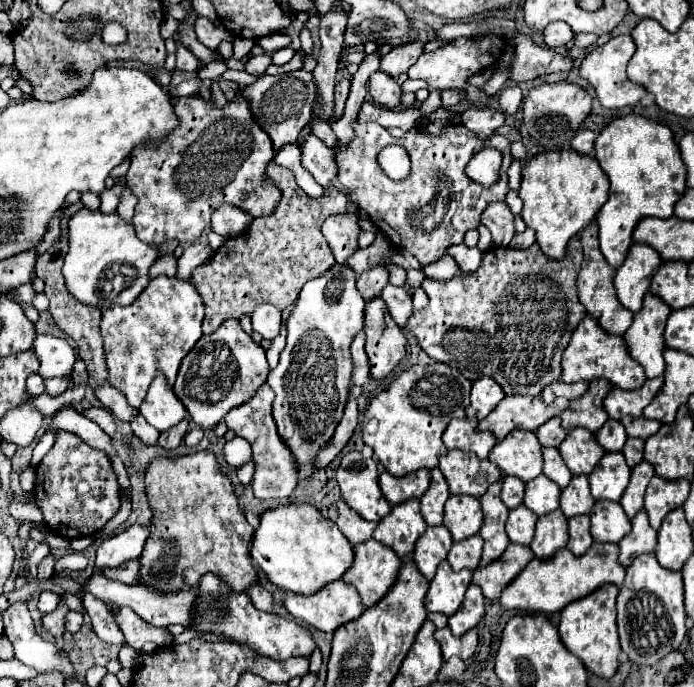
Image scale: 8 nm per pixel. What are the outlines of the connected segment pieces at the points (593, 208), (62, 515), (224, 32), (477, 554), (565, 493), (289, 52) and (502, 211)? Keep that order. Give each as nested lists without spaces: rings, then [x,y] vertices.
[[[551,150],[535,154],[523,166],[519,198],[525,202],[521,218],[537,234],[543,254],[561,260],[569,238],[581,232],[609,198],[609,180],[593,156],[575,150]]]
[[[57,432],[53,448],[43,456],[35,474],[35,504],[41,508],[45,524],[67,540],[99,532],[121,506],[119,482],[107,454],[87,446],[71,432]]]
[[[197,16],[197,20],[195,20],[195,34],[197,34],[199,42],[203,42],[211,50],[217,50],[217,46],[223,40],[233,40],[235,38],[225,26],[219,26],[217,28],[213,22],[209,22],[203,16]]]
[[[479,534],[471,536],[467,540],[461,540],[461,542],[453,542],[447,560],[455,572],[459,572],[463,568],[475,570],[481,560],[481,548],[483,548],[483,538]]]
[[[571,478],[569,486],[561,490],[561,510],[567,518],[577,516],[577,514],[589,514],[595,504],[595,498],[591,496],[589,490],[589,480],[587,478]]]
[[[285,47],[272,54],[272,63],[275,65],[284,65],[294,56],[295,51],[290,47]]]
[[[493,202],[485,214],[481,216],[481,224],[491,232],[495,246],[507,248],[511,238],[515,236],[513,228],[513,212],[505,202]]]

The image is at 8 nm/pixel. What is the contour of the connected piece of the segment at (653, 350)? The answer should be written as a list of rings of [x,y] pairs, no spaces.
[[[655,294],[643,298],[643,308],[635,314],[633,324],[623,334],[631,356],[645,368],[647,378],[657,378],[665,372],[665,322],[671,314],[671,308]]]

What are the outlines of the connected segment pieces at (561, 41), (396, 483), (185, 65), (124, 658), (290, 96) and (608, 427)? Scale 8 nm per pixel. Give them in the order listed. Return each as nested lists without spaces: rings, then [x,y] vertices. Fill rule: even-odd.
[[[551,22],[551,26],[543,30],[543,38],[549,48],[557,48],[557,46],[565,46],[573,38],[573,32],[567,26],[567,22]]]
[[[427,468],[401,478],[395,478],[389,472],[383,472],[379,476],[383,496],[387,498],[387,502],[391,502],[391,506],[397,506],[409,498],[421,498],[427,492],[429,482],[431,482],[431,470]]]
[[[181,44],[177,46],[177,70],[183,70],[183,72],[197,72],[201,66],[199,66],[199,58],[195,58],[187,48],[183,48]]]
[[[123,646],[121,648],[121,652],[119,652],[119,662],[121,662],[121,666],[123,668],[129,668],[129,670],[135,670],[135,668],[139,668],[139,664],[135,662],[137,658],[135,658],[135,654],[139,654],[135,648],[131,648],[131,646]]]
[[[301,68],[301,70],[289,72],[289,74],[281,74],[281,76],[261,76],[261,78],[257,78],[257,82],[247,86],[243,90],[243,94],[251,104],[251,112],[253,112],[255,120],[273,140],[273,148],[279,150],[285,144],[297,142],[299,132],[311,120],[311,110],[313,110],[317,92],[315,92],[311,72]]]
[[[607,420],[603,428],[595,432],[597,442],[605,448],[605,452],[619,452],[627,440],[627,434],[623,430],[623,424],[619,420]]]

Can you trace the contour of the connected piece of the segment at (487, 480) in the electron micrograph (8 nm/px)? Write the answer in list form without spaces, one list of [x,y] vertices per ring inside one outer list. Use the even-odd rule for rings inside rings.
[[[451,450],[445,456],[439,456],[439,470],[449,482],[449,492],[483,496],[487,488],[503,478],[503,472],[489,460],[479,460],[477,454]]]

